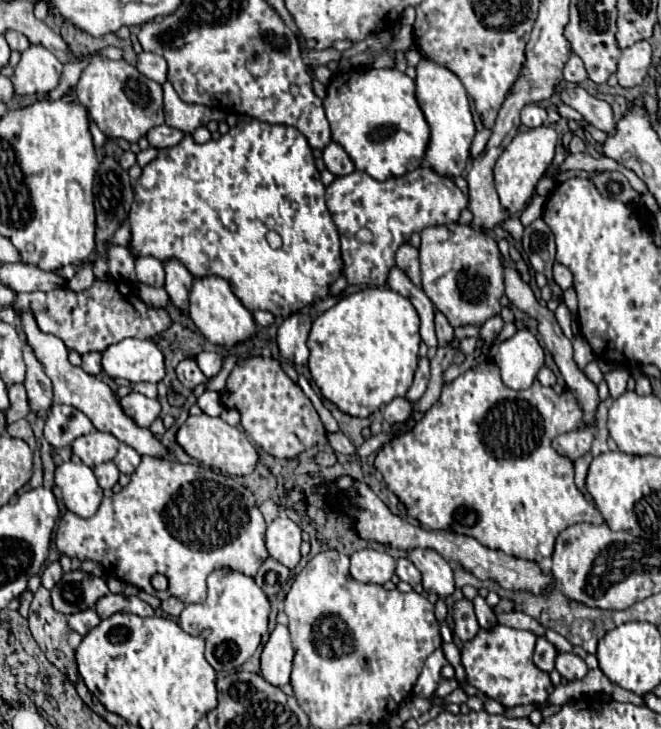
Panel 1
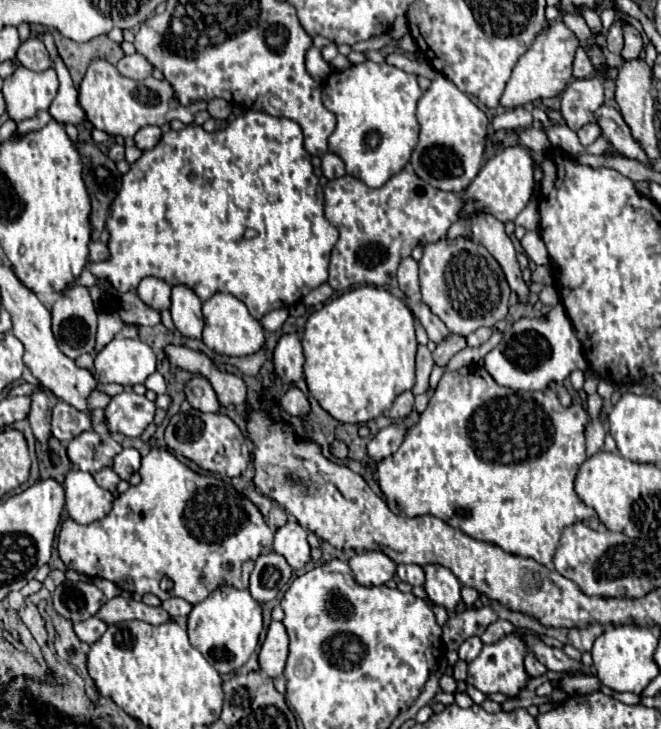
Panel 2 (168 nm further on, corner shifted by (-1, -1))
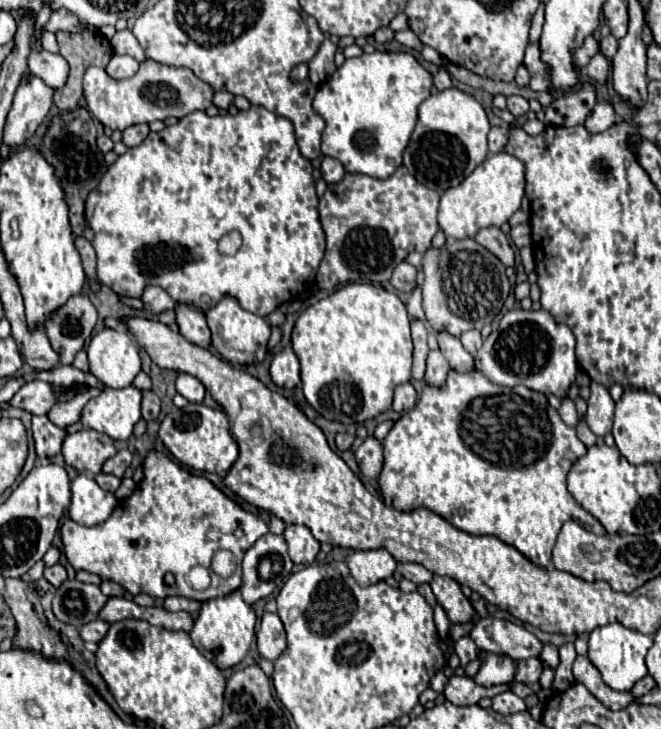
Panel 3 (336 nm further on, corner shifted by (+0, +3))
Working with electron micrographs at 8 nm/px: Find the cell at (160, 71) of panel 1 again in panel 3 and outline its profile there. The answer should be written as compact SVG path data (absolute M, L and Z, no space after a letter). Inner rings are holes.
M113 56L105 68L105 72L115 78L115 80L123 80L123 78L131 78L135 72L139 70L139 62L131 56Z

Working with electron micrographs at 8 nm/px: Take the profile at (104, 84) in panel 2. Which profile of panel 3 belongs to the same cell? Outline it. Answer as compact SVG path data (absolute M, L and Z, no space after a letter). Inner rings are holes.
M145 58L139 72L127 80L113 80L101 68L87 68L83 78L83 92L89 112L111 130L125 130L133 124L149 124L169 116L185 118L195 110L205 110L213 104L213 88L199 80L189 68L175 68Z

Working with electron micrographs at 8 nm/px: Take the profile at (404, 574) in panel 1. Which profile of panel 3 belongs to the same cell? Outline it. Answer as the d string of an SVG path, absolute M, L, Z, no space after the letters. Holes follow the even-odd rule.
M398 563L397 570L403 578L407 578L407 580L411 580L415 584L423 584L423 582L431 582L433 580L433 574L421 564Z

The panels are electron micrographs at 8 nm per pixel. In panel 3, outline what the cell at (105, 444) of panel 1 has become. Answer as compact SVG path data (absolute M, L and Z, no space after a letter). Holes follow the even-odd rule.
M79 430L75 434L67 434L67 438L63 442L63 458L65 458L65 464L67 466L73 466L79 472L89 470L93 474L99 474L101 472L101 466L105 464L105 460L109 460L115 452L117 450L115 450L113 440L107 434L101 434L97 430Z

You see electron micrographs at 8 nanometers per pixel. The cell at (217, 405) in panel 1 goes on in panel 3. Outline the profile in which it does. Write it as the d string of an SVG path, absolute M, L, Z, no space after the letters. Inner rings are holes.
M183 372L177 376L177 392L189 402L203 402L205 398L205 386L195 376Z

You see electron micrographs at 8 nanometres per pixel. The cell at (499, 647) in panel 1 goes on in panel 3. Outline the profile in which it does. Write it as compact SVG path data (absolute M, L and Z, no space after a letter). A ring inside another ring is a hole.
M479 652L483 658L483 664L479 672L475 674L475 682L481 686L497 686L497 684L509 684L515 676L515 664L509 656Z

